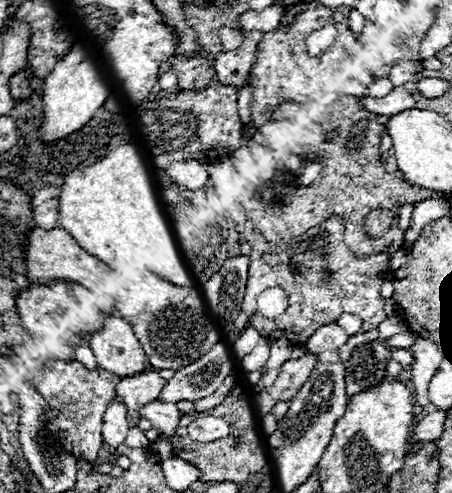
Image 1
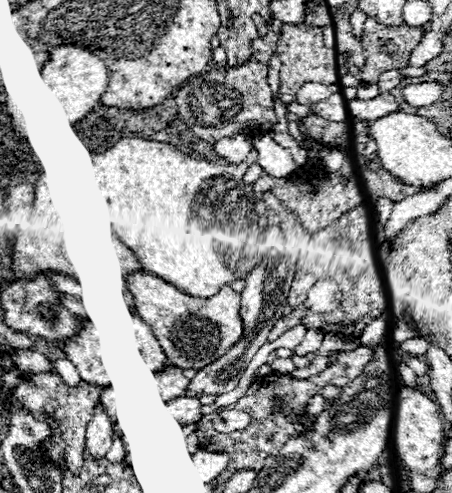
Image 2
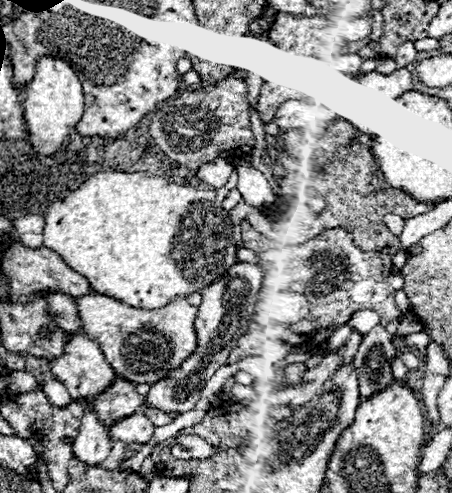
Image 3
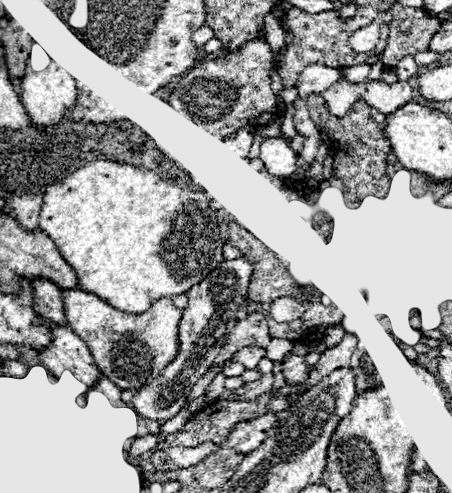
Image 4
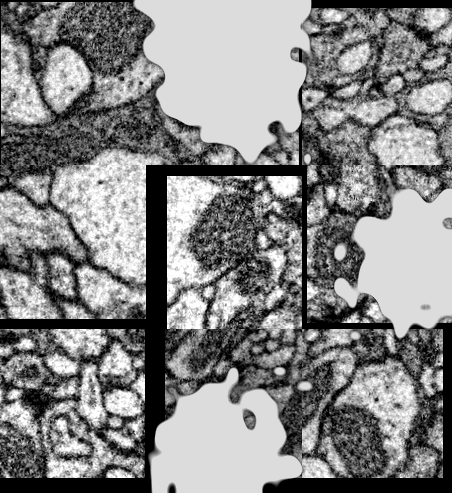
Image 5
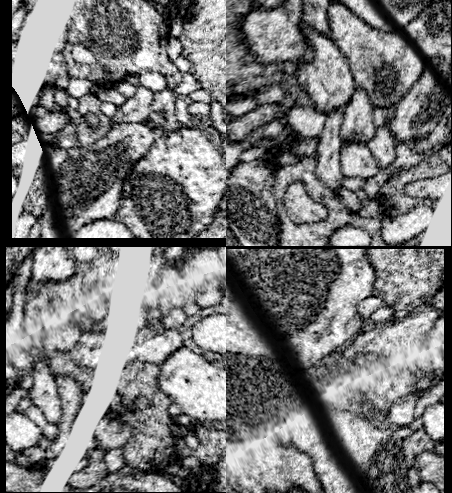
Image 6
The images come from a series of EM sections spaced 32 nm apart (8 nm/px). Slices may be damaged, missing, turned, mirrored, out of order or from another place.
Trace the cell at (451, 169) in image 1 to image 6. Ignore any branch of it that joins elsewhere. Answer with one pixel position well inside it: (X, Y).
(200, 388)

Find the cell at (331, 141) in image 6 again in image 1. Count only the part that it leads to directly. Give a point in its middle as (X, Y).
(115, 427)

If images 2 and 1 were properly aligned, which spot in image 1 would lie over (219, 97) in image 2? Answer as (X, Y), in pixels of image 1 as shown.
(168, 123)

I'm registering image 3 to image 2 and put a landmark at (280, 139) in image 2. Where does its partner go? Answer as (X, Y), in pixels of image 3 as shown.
(258, 163)

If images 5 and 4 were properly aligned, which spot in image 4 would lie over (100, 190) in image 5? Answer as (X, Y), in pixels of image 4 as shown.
(92, 214)

